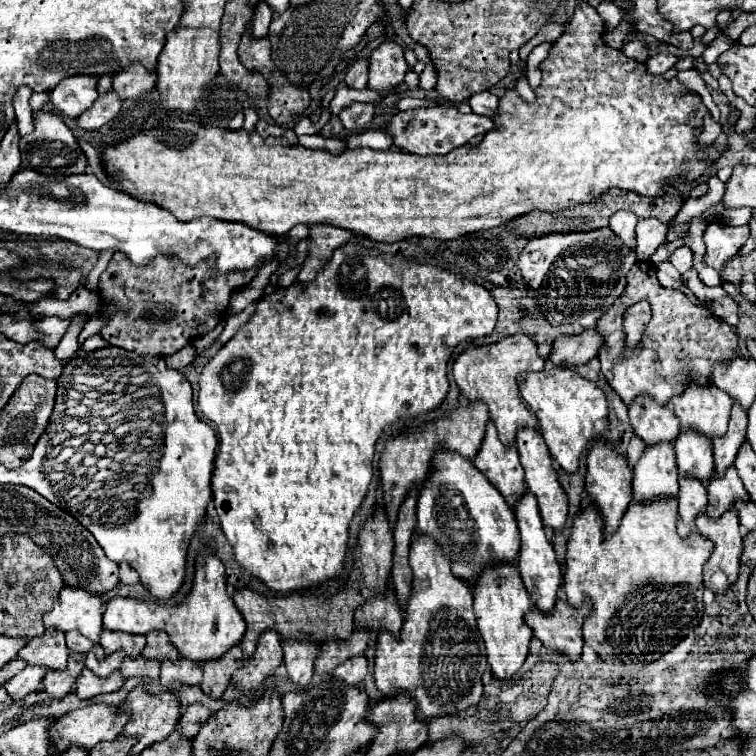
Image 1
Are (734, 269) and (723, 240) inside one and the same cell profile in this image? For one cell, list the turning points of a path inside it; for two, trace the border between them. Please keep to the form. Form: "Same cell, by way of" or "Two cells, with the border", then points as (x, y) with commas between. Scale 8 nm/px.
Two cells, with the border (720, 273), (725, 268), (726, 262), (740, 252)

